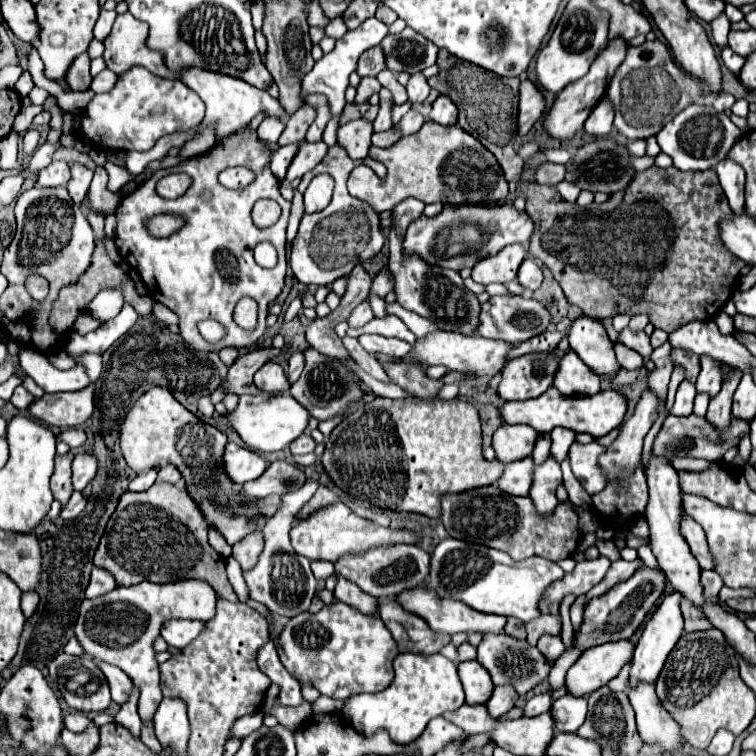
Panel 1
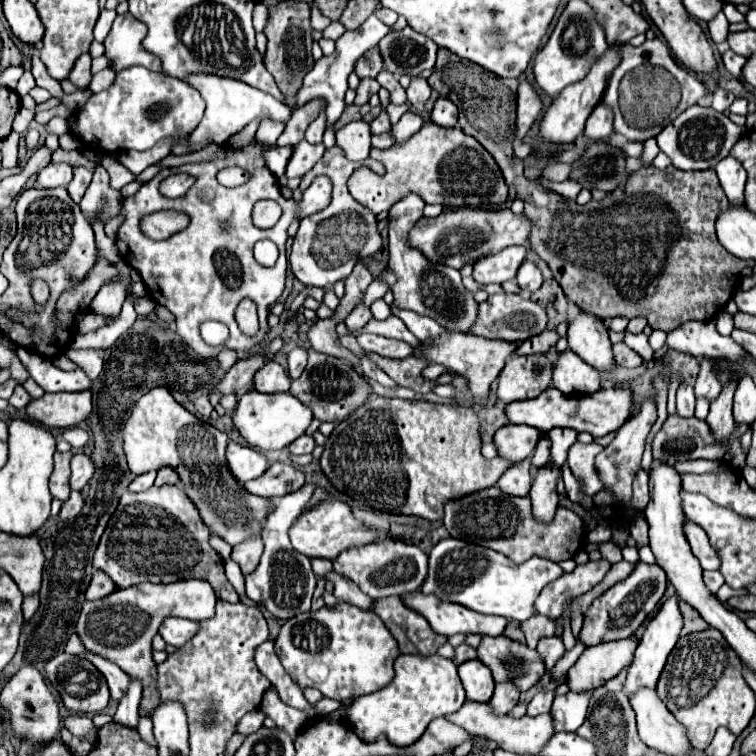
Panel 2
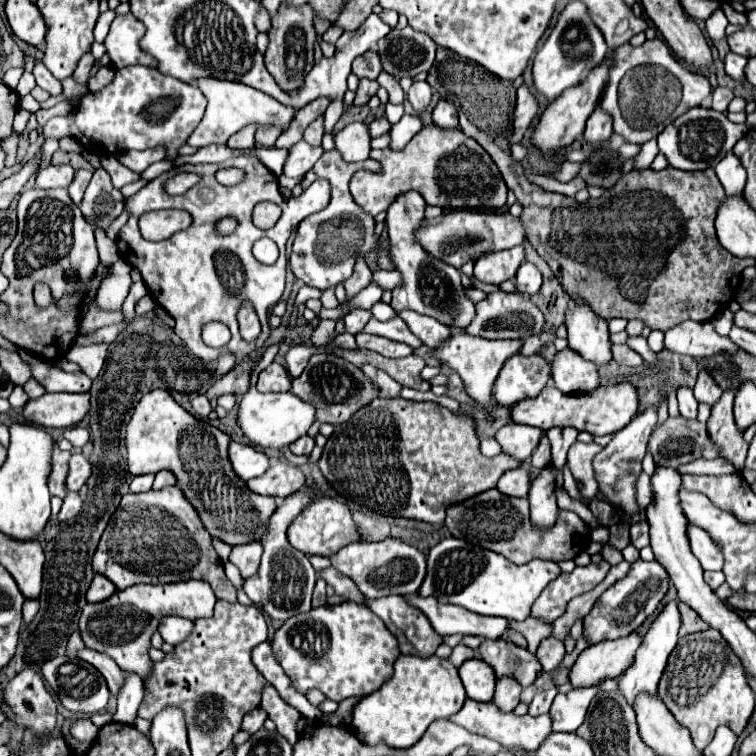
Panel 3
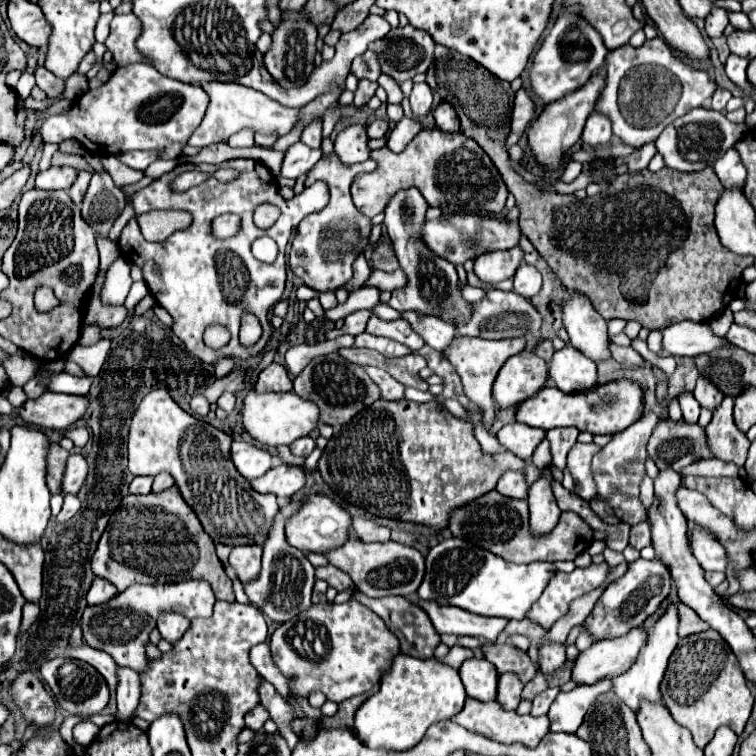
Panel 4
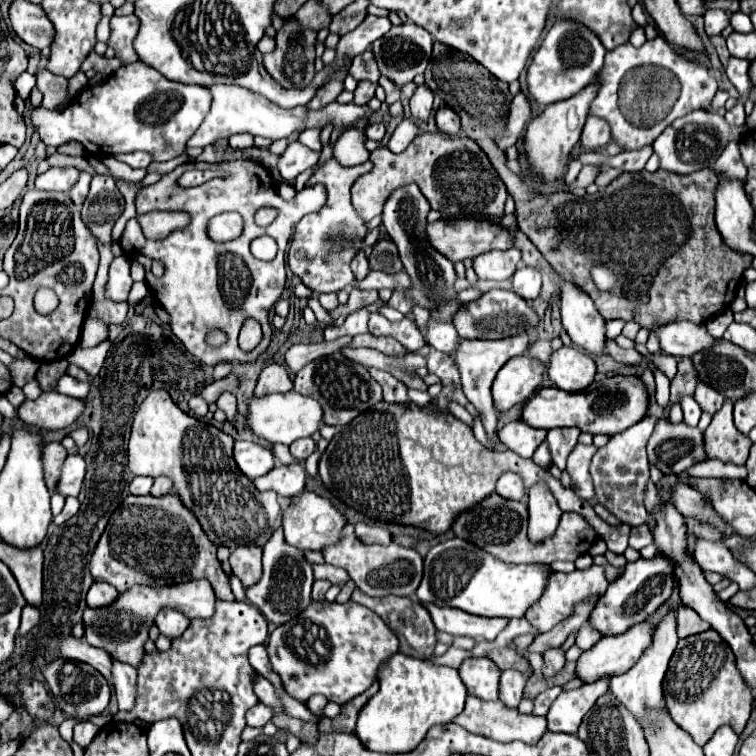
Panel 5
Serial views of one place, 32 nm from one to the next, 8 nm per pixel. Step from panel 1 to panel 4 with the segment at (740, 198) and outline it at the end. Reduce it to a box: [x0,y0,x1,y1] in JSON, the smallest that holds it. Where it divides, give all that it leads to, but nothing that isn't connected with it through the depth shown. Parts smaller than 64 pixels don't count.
[714,146,746,186]

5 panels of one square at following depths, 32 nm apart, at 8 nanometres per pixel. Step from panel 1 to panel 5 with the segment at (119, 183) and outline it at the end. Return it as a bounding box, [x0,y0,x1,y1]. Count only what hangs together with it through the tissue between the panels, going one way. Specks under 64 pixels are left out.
[102,156,146,182]

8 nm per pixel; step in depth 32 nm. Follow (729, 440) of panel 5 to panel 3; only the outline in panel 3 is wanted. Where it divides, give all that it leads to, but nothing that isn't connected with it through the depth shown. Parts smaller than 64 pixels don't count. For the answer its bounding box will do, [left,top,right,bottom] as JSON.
[708,392,748,470]

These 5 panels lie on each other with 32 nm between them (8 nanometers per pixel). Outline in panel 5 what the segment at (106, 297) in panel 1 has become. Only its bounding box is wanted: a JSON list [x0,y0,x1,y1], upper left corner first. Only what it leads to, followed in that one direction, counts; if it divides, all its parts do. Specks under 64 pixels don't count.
[106,256,132,300]

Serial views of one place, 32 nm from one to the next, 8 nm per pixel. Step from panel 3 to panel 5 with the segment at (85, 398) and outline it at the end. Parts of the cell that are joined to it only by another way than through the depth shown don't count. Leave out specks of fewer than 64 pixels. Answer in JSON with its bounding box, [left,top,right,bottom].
[18,392,84,430]

